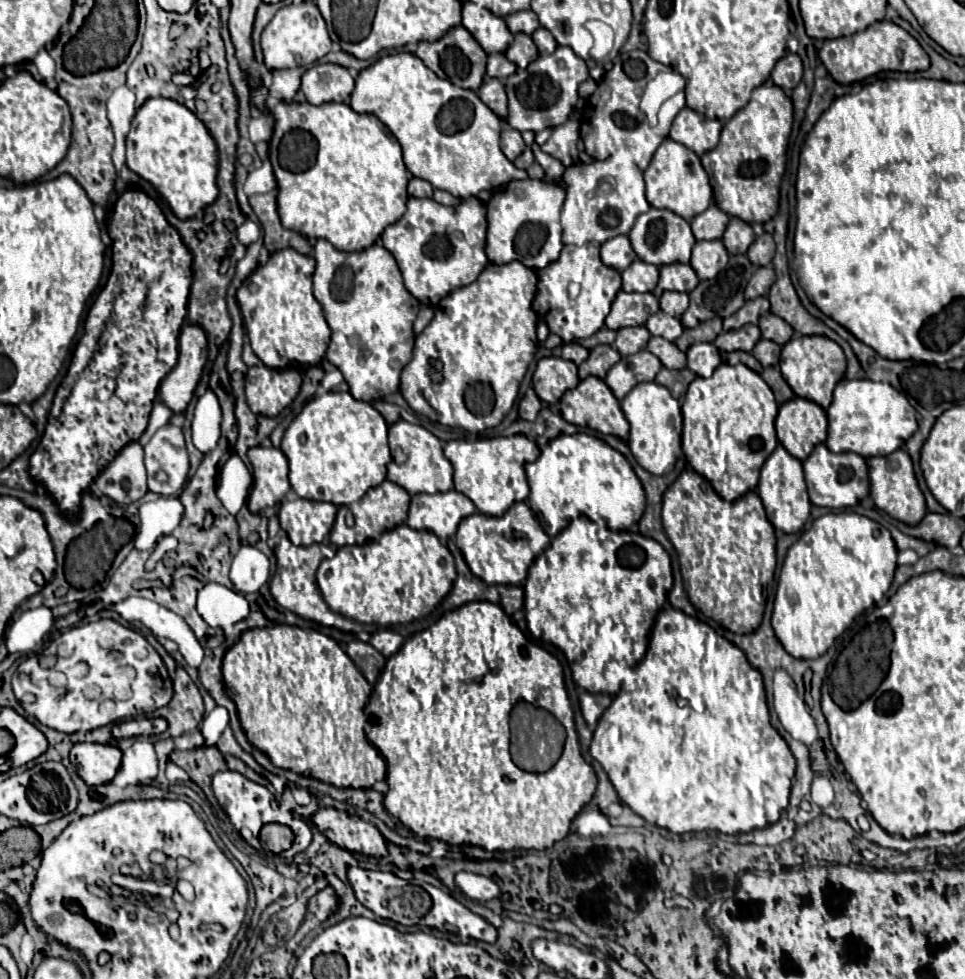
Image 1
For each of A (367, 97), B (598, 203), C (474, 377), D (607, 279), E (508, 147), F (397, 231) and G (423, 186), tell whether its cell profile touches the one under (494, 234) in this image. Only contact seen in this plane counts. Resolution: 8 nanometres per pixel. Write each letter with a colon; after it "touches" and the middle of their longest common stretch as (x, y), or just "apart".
A: touches (500, 186)
B: touches (559, 218)
C: touches (513, 261)
D: touches (552, 261)
E: apart
F: touches (485, 234)
G: apart

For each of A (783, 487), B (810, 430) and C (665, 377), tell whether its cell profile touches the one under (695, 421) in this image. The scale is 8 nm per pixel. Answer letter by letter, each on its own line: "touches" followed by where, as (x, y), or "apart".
A: touches (762, 466)
B: touches (774, 425)
C: touches (687, 388)

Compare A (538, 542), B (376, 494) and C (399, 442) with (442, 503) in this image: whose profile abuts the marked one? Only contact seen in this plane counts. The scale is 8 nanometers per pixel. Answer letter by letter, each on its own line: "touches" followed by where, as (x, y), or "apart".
A: touches (462, 519)
B: touches (407, 509)
C: touches (433, 493)

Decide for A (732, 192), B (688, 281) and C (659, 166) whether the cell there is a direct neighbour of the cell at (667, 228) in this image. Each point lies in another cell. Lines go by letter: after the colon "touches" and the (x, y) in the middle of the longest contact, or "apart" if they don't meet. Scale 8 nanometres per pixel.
A: apart
B: touches (674, 263)
C: touches (671, 211)

